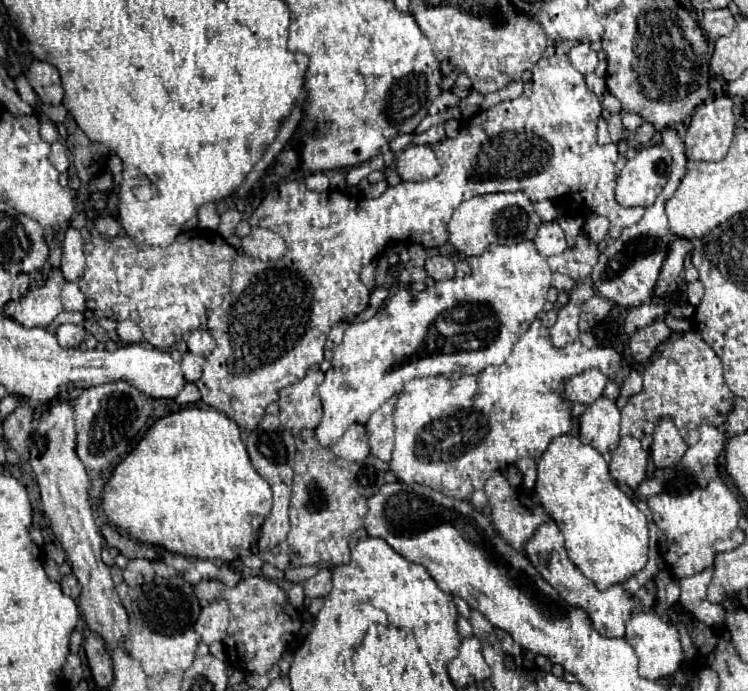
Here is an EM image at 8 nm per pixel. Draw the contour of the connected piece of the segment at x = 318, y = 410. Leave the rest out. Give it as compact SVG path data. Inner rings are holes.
M308 370L306 376L292 386L286 386L278 392L280 422L294 436L304 428L312 430L322 418L322 406L318 396L318 386L322 384L324 374L320 370Z

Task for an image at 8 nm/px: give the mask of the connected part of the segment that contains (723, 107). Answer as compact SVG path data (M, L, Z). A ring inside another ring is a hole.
M718 96L696 106L682 140L690 160L716 162L726 156L732 136L732 100L728 96Z

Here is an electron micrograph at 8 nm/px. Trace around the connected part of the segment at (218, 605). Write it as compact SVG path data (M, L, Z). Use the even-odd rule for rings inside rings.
M214 602L208 604L206 608L202 608L194 630L200 634L204 644L212 644L212 642L220 642L226 636L228 630L228 606L224 602Z

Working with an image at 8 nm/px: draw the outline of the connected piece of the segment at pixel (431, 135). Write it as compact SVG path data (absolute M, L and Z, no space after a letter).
M432 126L430 130L418 134L418 136L416 136L416 142L418 142L418 144L426 144L426 146L430 146L430 144L438 142L440 138L444 138L444 130L442 130L442 126Z

